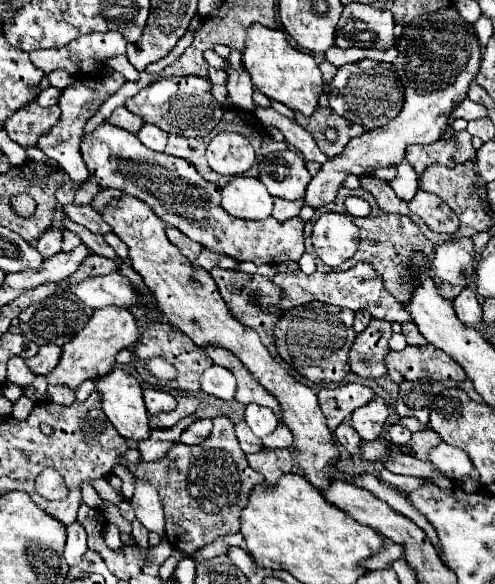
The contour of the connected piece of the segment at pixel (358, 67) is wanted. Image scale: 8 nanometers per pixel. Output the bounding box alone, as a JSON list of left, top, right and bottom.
[329,59,403,131]

